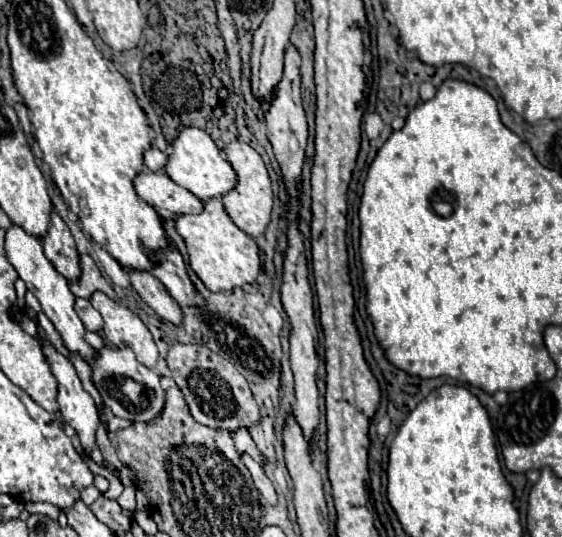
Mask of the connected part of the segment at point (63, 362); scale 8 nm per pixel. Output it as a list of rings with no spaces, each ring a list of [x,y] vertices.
[[[38,326],[38,338],[40,338],[40,348],[42,348],[42,352],[44,352],[46,364],[50,366],[50,372],[54,374],[54,378],[58,380],[58,404],[60,404],[60,412],[62,412],[64,420],[78,432],[84,450],[92,456],[92,460],[94,460],[96,464],[102,466],[102,454],[98,452],[96,440],[94,440],[96,428],[98,428],[98,424],[100,424],[100,416],[98,416],[96,404],[94,404],[92,396],[82,388],[82,382],[80,382],[80,378],[78,378],[78,374],[76,374],[74,364],[72,364],[64,354],[60,354],[60,352],[48,342],[48,338],[46,338],[46,334],[42,332],[40,326]]]

